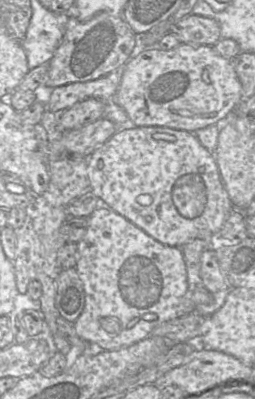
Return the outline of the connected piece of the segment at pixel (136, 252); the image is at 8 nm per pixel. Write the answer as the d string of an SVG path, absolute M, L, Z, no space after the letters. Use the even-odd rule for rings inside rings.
M100 206L88 219L88 230L77 244L78 261L75 267L85 290L84 310L74 323L79 338L97 344L104 350L117 350L143 340L162 323L193 312L195 303L189 290L181 248L158 242L105 206Z

